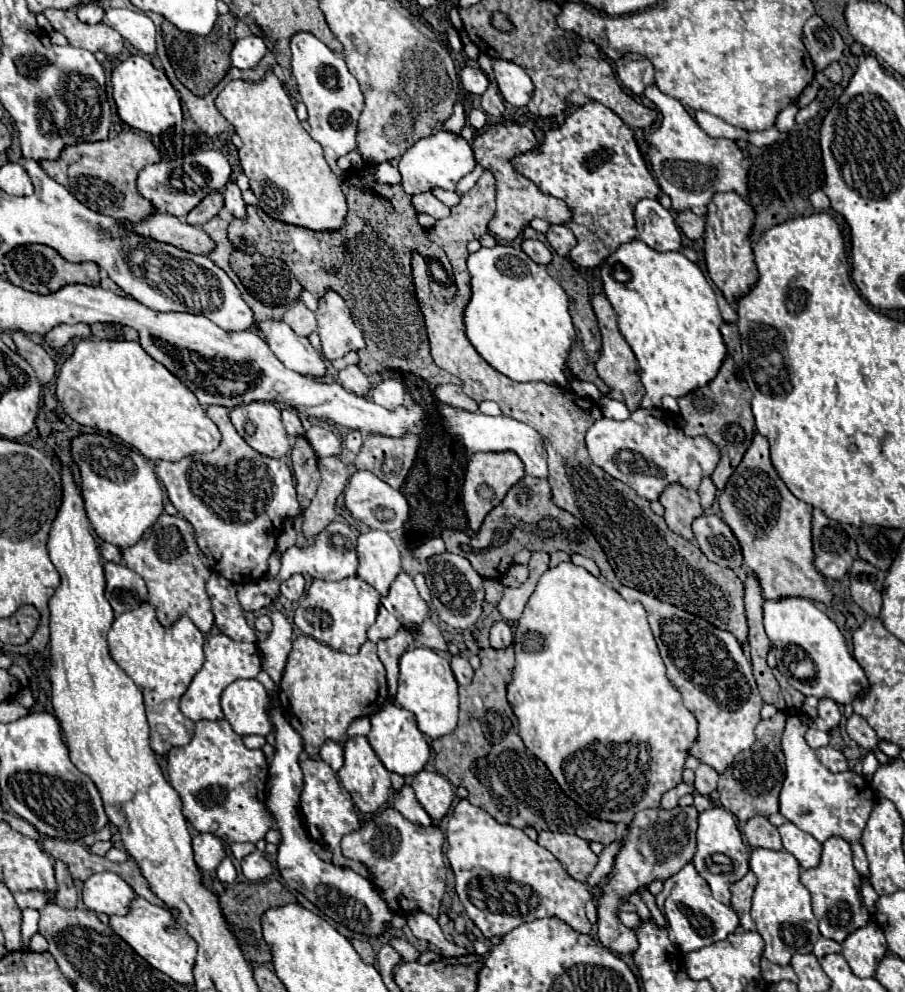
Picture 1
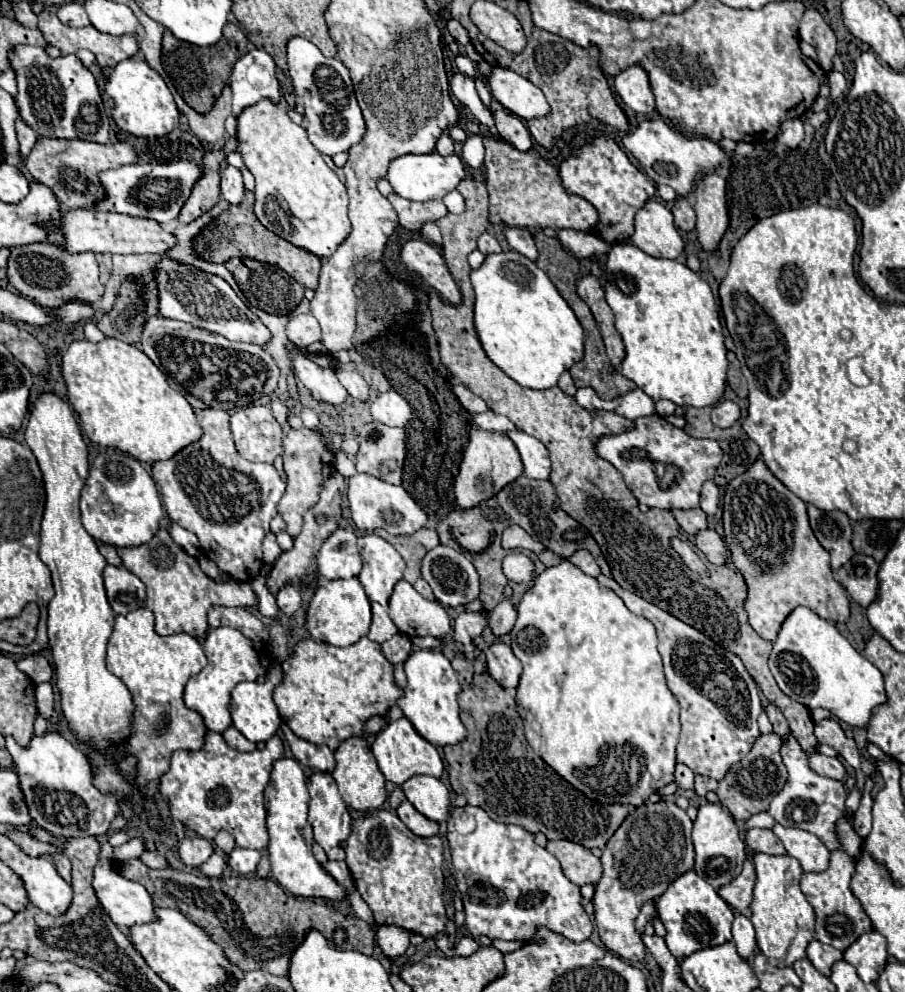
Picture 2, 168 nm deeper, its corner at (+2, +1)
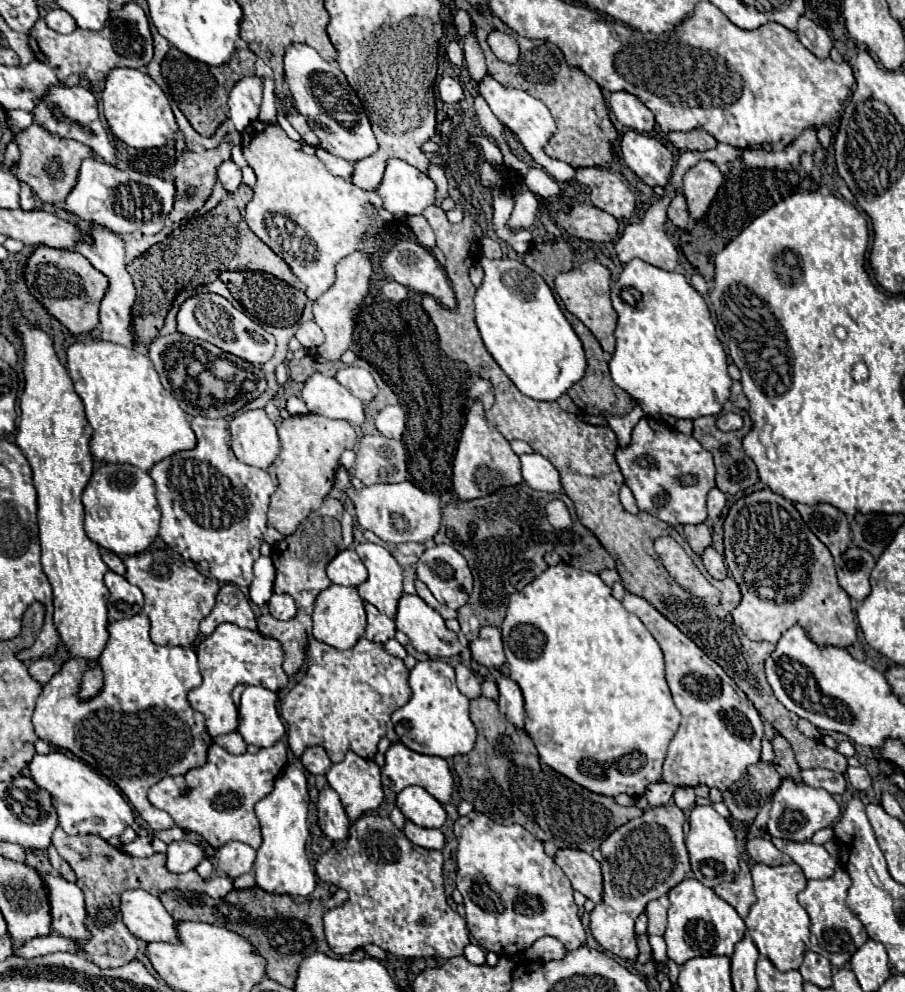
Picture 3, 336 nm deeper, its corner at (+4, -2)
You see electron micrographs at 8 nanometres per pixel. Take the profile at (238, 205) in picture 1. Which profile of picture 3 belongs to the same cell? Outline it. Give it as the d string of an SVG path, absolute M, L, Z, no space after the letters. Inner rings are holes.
M226 160L218 168L218 180L224 184L224 188L228 192L234 192L240 186L240 182L242 182L242 172L232 160Z

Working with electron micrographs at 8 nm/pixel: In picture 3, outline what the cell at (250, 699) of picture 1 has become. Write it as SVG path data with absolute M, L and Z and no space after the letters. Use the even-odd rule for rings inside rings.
M248 686L242 692L238 732L244 736L246 744L266 748L276 744L286 734L276 702L278 694L262 686Z

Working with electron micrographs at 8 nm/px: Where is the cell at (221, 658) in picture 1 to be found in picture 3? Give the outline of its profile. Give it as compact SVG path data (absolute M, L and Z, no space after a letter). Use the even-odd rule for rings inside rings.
M220 624L198 644L196 654L200 662L202 684L188 694L188 702L194 710L204 714L206 730L212 738L238 728L238 712L232 702L234 686L262 686L272 692L280 692L288 684L288 676L282 670L284 650L280 648L280 642L256 630L246 630L236 624Z

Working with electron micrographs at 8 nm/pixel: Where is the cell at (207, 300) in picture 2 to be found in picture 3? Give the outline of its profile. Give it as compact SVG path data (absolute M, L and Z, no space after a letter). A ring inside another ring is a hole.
M200 294L196 298L188 298L178 312L178 330L190 338L206 340L220 350L238 356L250 364L264 364L272 358L276 340L272 334L264 332L260 324L250 320L244 312L236 310L226 298L218 294Z

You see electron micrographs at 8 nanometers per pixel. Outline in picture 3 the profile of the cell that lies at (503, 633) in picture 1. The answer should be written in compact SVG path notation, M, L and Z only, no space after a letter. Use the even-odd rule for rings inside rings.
M508 676L498 678L498 690L500 690L500 714L508 716L516 728L524 730L524 698L516 682L512 682Z

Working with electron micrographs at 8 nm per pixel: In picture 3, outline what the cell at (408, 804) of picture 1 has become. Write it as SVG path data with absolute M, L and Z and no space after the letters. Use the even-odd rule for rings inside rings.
M406 822L404 834L408 836L408 840L412 840L412 844L416 844L420 848L428 848L428 850L442 850L444 848L444 834L440 830L420 828L412 822Z

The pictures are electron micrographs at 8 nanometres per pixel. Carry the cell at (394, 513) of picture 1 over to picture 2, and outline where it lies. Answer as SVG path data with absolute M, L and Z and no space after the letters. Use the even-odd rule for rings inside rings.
M358 473L348 481L348 501L352 521L360 531L386 529L390 535L408 535L426 525L428 515L416 505L416 501L404 491L404 487L390 485L368 473Z

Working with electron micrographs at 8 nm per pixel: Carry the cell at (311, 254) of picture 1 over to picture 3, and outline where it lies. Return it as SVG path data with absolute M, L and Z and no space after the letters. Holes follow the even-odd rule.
M240 184L236 192L230 192L214 210L202 216L190 218L184 226L174 230L166 240L146 250L132 264L128 264L128 272L134 278L138 300L134 304L134 330L140 342L142 352L148 350L152 340L158 336L164 326L164 318L172 308L174 298L182 290L190 290L194 286L212 284L220 272L224 270L258 270L272 274L300 290L304 284L292 274L292 270L276 256L246 224L242 210L252 200L252 188Z

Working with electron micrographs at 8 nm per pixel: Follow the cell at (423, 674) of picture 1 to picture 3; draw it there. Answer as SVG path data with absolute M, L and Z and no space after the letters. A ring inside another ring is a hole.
M428 658L418 662L410 670L410 688L414 692L412 700L392 714L394 730L400 742L420 754L452 758L456 754L468 754L474 748L476 728L470 720L470 700L456 688L454 668L438 658Z

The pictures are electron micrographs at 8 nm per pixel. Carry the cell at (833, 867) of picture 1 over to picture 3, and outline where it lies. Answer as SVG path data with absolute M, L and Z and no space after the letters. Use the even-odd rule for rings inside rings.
M838 868L832 878L826 880L808 880L808 886L798 894L800 906L810 916L810 932L816 936L820 954L830 960L834 968L842 968L854 956L854 952L868 940L868 934L862 922L846 908L846 892L852 880L844 868Z

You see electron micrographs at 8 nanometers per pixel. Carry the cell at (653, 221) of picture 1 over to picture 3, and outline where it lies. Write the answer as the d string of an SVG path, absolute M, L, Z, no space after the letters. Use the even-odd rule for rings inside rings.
M658 200L638 224L628 224L614 244L622 264L640 258L652 266L674 272L678 266L678 250L666 236L666 206L668 200Z

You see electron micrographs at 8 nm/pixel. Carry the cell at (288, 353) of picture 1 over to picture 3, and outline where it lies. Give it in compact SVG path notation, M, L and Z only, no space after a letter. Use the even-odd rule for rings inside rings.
M314 374L302 388L302 400L312 414L348 420L354 426L364 424L364 402L352 396L336 378Z

